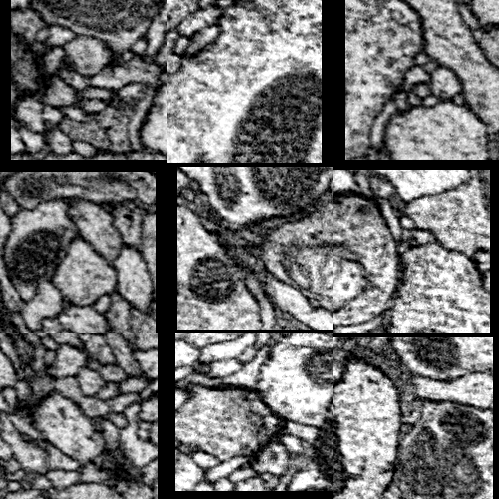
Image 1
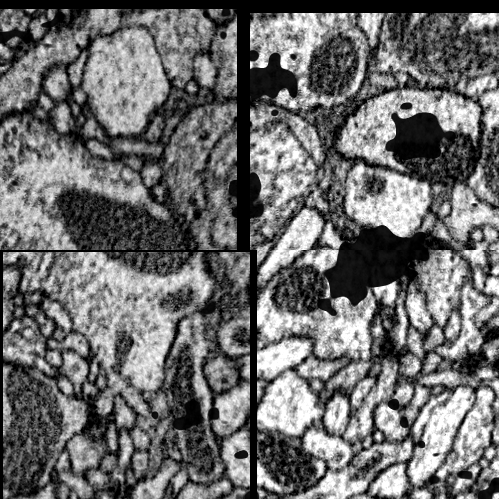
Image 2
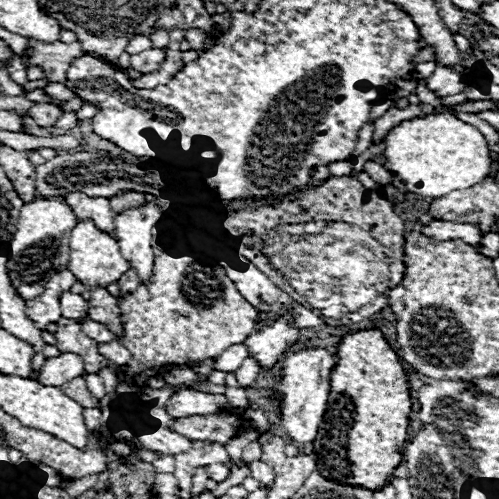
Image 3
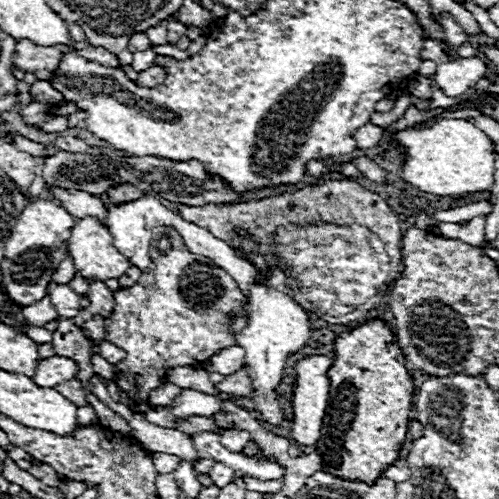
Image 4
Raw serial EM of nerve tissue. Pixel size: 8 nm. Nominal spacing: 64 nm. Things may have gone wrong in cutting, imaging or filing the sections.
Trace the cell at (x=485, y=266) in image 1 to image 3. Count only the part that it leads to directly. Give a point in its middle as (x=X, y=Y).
(x=491, y=246)

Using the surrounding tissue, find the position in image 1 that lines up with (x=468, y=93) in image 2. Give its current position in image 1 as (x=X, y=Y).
(x=388, y=489)

